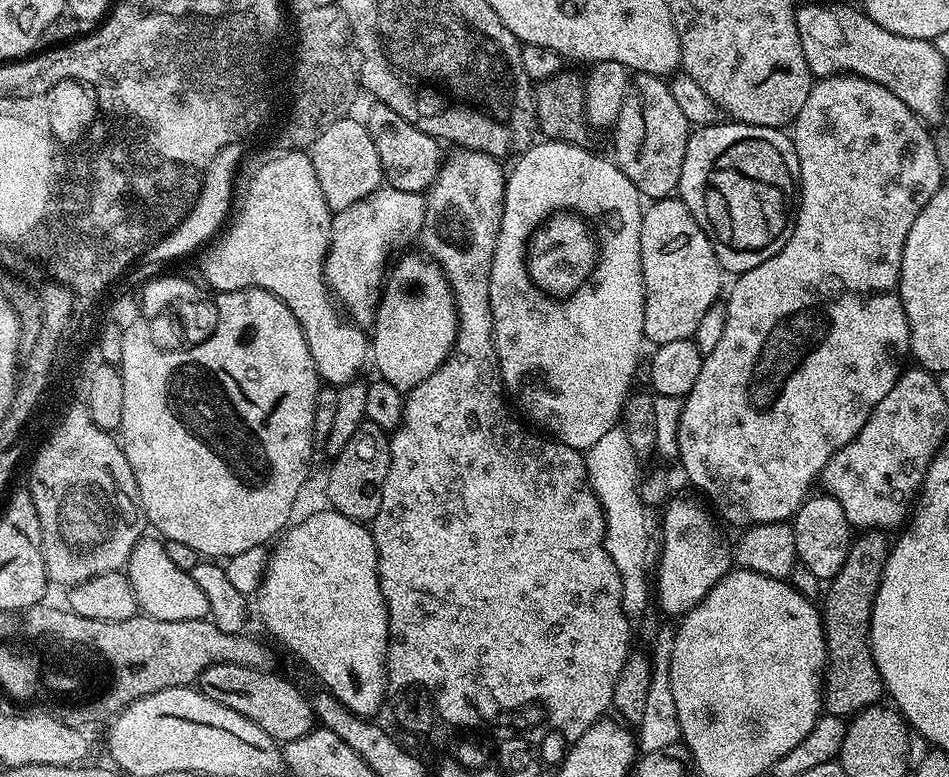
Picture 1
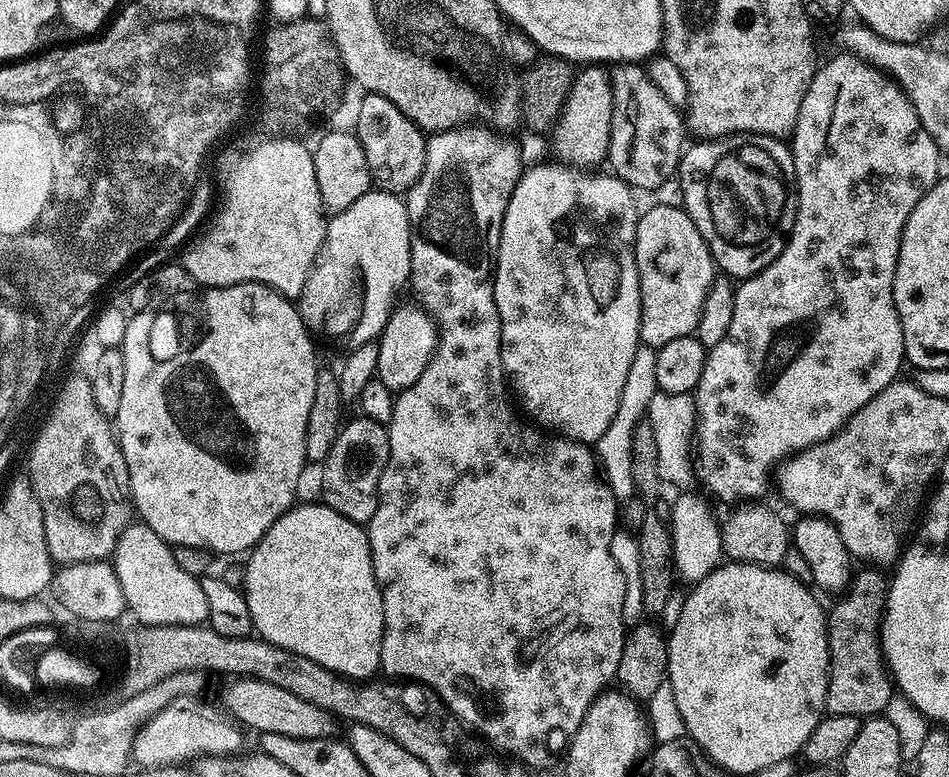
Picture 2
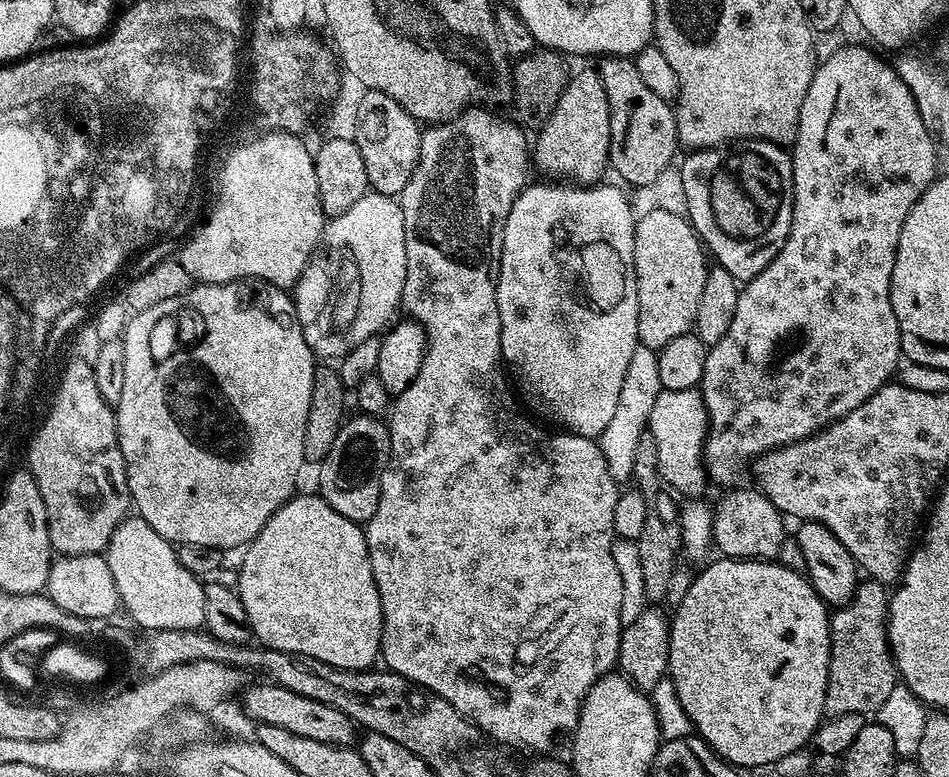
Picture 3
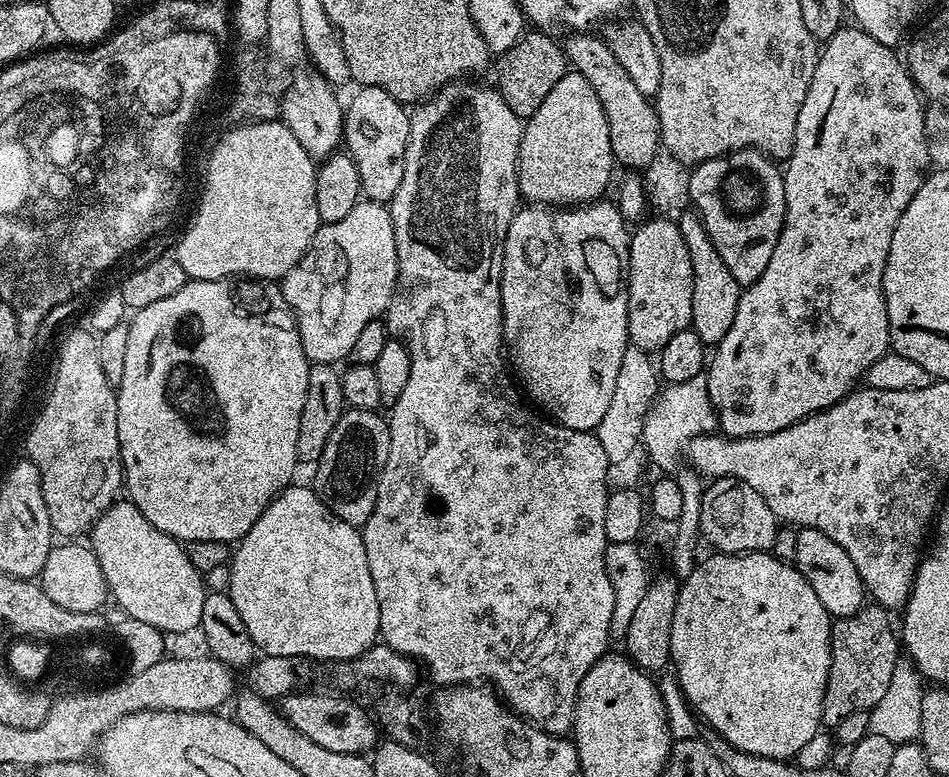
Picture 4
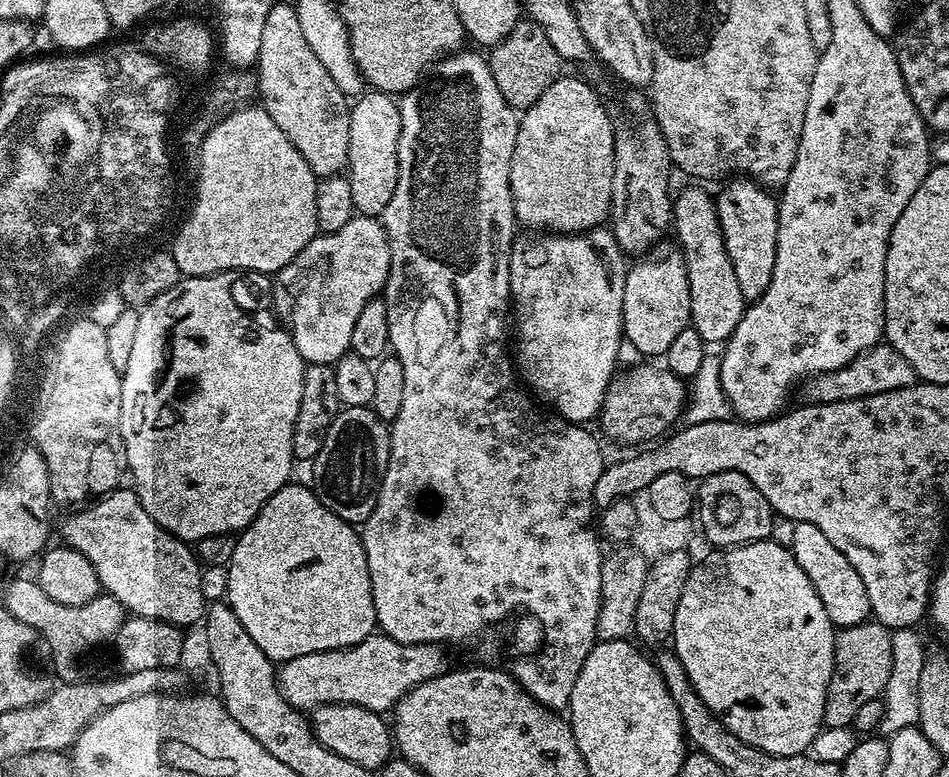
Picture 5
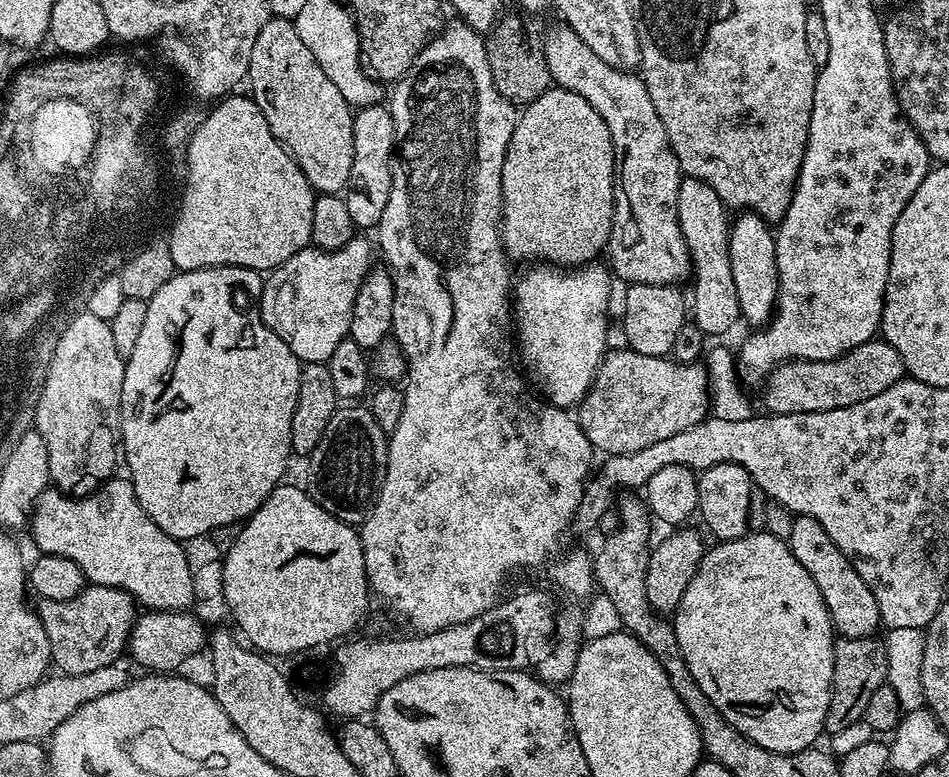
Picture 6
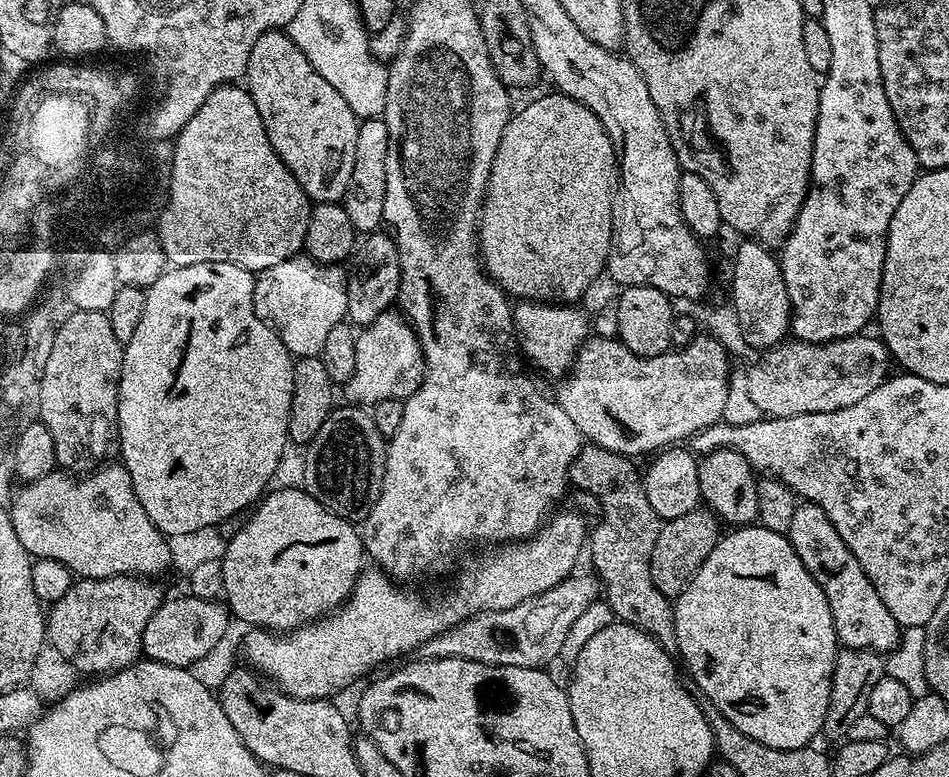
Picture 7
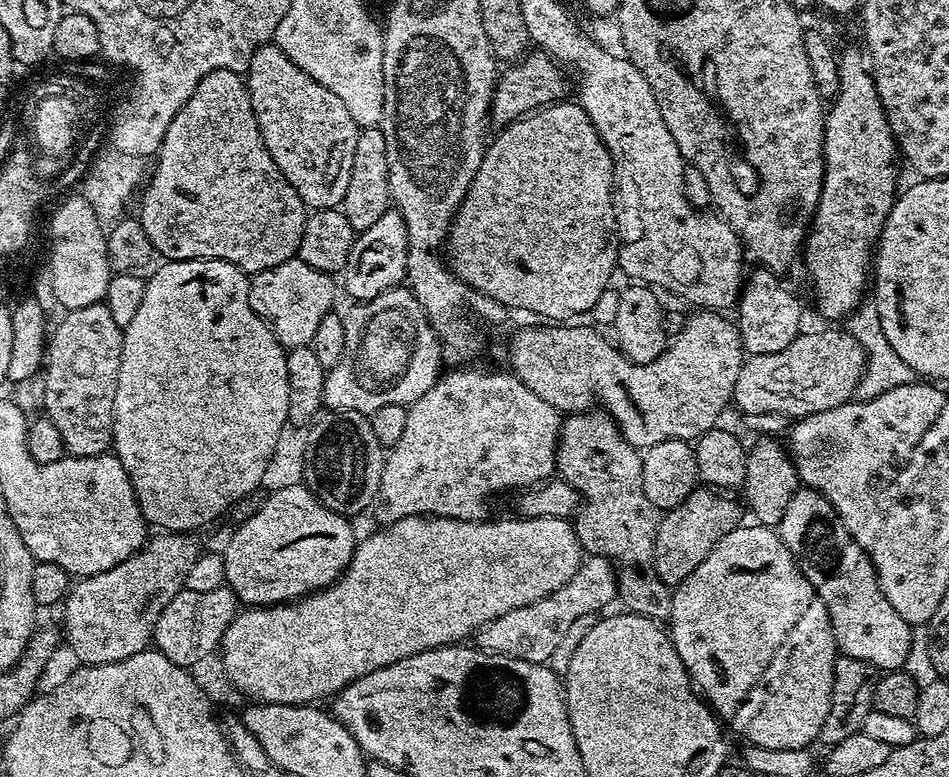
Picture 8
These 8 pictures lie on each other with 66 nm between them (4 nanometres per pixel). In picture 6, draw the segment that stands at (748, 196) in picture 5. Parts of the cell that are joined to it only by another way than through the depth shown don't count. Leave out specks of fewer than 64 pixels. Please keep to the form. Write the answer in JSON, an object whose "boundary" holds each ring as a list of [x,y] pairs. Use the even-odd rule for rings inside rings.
{"boundary":[[[744,210],[739,213],[740,216],[731,221],[730,231],[728,233],[728,245],[730,246],[730,270],[734,274],[734,286],[738,289],[738,306],[740,307],[740,314],[743,323],[752,325],[748,326],[763,326],[772,319],[772,313],[776,310],[776,299],[778,298],[778,290],[780,289],[780,279],[778,278],[778,262],[776,261],[776,238],[773,229],[770,227],[769,221],[763,220],[761,216],[757,216],[755,212],[751,210]]]}

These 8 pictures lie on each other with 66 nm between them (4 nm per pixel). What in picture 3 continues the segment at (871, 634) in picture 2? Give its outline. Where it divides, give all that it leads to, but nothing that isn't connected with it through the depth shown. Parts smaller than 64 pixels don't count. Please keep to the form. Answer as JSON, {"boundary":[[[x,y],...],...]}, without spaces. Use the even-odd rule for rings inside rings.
{"boundary":[[[864,578],[857,583],[852,597],[831,613],[830,662],[824,710],[828,716],[879,713],[882,702],[890,698],[890,690],[898,683],[892,647],[888,644],[888,605],[890,592],[877,580]]]}

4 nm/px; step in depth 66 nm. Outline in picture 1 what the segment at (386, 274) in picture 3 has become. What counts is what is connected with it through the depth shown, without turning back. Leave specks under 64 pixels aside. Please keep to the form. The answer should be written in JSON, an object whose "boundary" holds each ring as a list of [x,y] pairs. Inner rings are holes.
{"boundary":[[[387,186],[380,187],[374,194],[354,202],[346,210],[335,213],[332,217],[332,241],[328,247],[328,257],[324,260],[324,280],[335,299],[342,305],[343,311],[357,325],[368,326],[376,319],[376,307],[380,305],[380,291],[389,267],[388,255],[400,243],[408,243],[411,238],[419,237],[420,227],[424,221],[425,197],[419,192],[407,192]]]}

